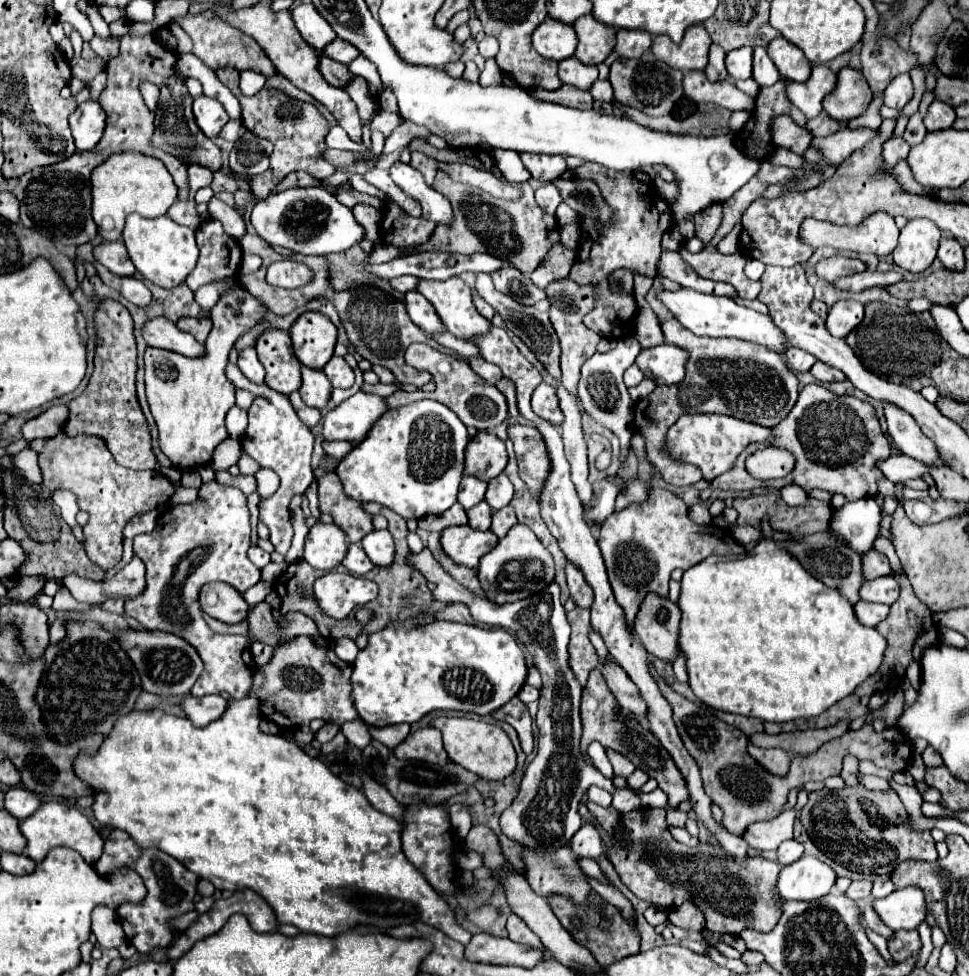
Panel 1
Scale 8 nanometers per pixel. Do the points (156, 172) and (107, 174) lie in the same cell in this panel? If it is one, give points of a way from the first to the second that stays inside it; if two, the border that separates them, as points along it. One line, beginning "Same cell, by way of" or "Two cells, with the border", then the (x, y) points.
Same cell, by way of (134, 178)

